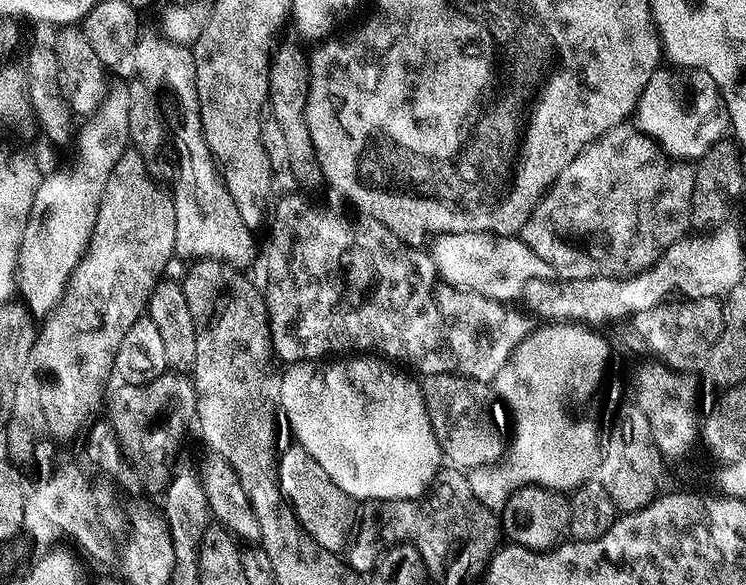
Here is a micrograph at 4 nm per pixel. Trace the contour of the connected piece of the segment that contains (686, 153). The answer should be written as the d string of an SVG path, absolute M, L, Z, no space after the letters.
M657 68L638 98L635 120L635 130L647 136L665 157L676 162L698 162L730 132L728 112L718 86L714 86L714 78L697 68Z

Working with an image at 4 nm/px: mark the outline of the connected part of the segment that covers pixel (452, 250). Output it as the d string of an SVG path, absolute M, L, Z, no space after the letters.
M471 232L443 237L437 244L440 245L434 251L434 264L439 277L456 288L477 292L491 300L516 300L523 294L527 284L535 280L548 282L554 276L552 267L542 262L542 258L538 258L538 254L534 254L516 236L492 237L483 232Z

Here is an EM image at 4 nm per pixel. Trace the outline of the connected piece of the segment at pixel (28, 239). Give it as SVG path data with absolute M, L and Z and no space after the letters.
M84 168L47 173L41 179L26 230L22 230L22 246L18 246L16 263L18 296L33 317L47 318L60 305L60 299L68 289L68 279L84 257L92 237L98 206L108 182L109 178L100 176L100 172L84 172Z

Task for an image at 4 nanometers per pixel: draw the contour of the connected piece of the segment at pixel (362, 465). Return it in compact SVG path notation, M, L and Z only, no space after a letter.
M356 354L331 362L294 364L285 367L280 377L282 416L296 435L293 436L295 443L303 446L310 458L314 458L314 462L334 478L337 486L357 502L419 500L441 475L442 449L430 422L428 403L424 400L425 389L419 379L411 380L407 371L399 370L404 371L387 359Z

